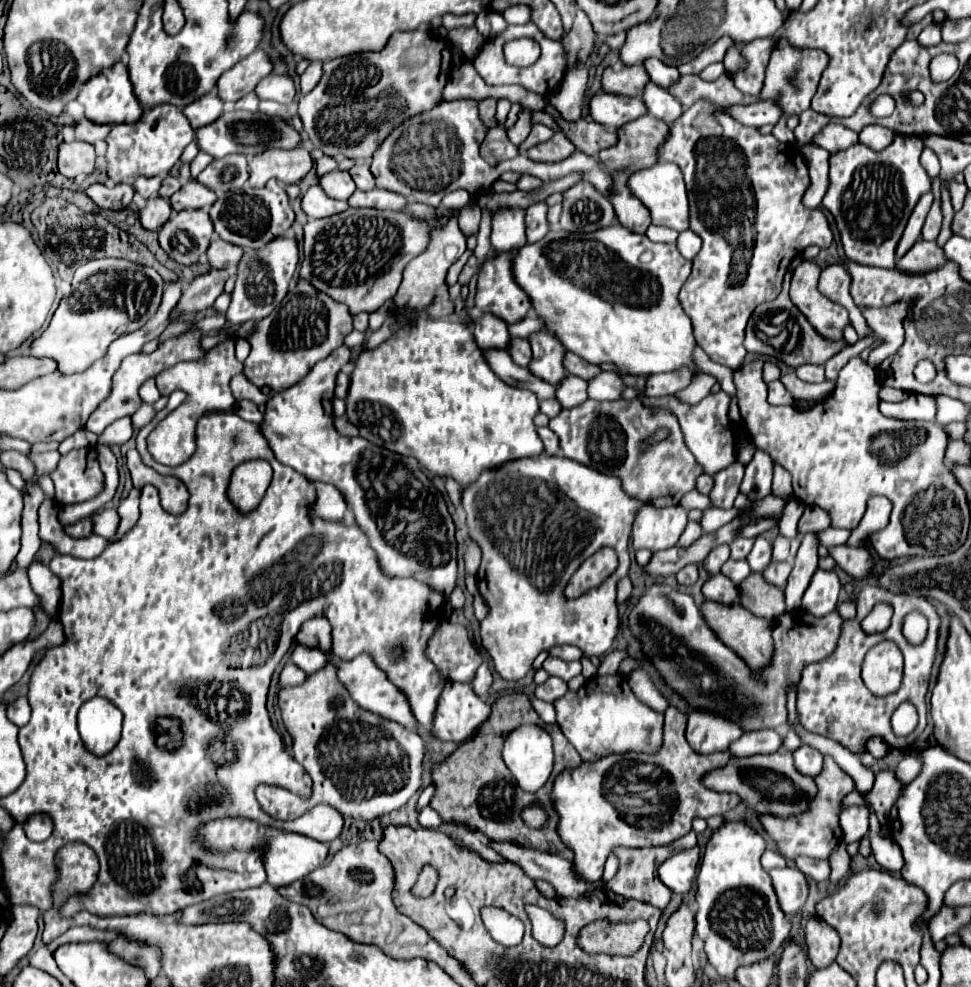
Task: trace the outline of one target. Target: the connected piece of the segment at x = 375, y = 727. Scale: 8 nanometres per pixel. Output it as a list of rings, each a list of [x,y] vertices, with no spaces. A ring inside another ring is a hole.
[[[333,664],[307,676],[299,686],[283,688],[279,692],[279,708],[285,728],[293,738],[293,758],[311,776],[313,786],[311,796],[301,798],[275,784],[259,784],[257,800],[269,816],[295,820],[305,810],[329,802],[345,816],[375,820],[381,814],[399,810],[421,788],[423,738],[353,702],[349,692],[339,684]]]

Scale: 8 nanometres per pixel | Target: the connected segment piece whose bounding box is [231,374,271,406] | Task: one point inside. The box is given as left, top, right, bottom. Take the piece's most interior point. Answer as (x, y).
(242, 389)

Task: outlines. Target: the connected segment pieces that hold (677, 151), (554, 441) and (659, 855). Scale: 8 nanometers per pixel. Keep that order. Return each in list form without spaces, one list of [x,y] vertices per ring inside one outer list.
[[[697,100],[689,110],[685,110],[685,114],[673,122],[671,126],[671,134],[669,134],[669,142],[665,142],[665,146],[661,146],[661,158],[665,162],[675,162],[683,176],[685,176],[685,184],[687,184],[687,192],[689,192],[689,202],[691,202],[691,230],[703,240],[703,248],[701,252],[693,258],[693,272],[691,276],[687,278],[687,282],[683,284],[681,292],[679,292],[679,298],[681,298],[681,306],[685,310],[685,314],[691,318],[693,322],[693,330],[695,330],[695,338],[697,338],[697,344],[703,348],[703,352],[717,364],[725,364],[733,370],[737,370],[745,356],[747,356],[747,350],[743,346],[743,334],[745,334],[745,326],[747,326],[747,320],[749,316],[753,314],[753,310],[763,304],[763,302],[771,302],[777,298],[777,294],[781,292],[781,280],[783,280],[783,274],[785,270],[789,268],[789,262],[793,260],[793,256],[797,256],[799,252],[803,252],[807,246],[821,246],[821,248],[827,248],[833,240],[833,234],[831,234],[831,228],[829,228],[829,222],[825,218],[825,214],[821,210],[809,210],[801,204],[801,198],[809,186],[809,174],[807,174],[807,166],[805,166],[805,160],[801,156],[801,152],[793,146],[793,144],[783,144],[779,142],[773,134],[769,136],[763,136],[759,134],[757,128],[753,126],[743,126],[741,122],[737,122],[729,112],[723,110],[723,106],[719,104],[711,104],[709,100]]]
[[[537,428],[537,434],[539,434],[539,438],[543,440],[547,454],[557,456],[557,454],[561,452],[561,448],[559,448],[559,438],[553,434],[553,430],[549,430],[549,428]]]
[[[691,830],[689,834],[679,838],[679,842],[673,842],[669,846],[657,846],[657,848],[619,848],[619,850],[615,850],[615,854],[621,860],[619,872],[617,872],[617,876],[613,880],[607,882],[607,888],[619,888],[621,896],[635,898],[639,902],[647,902],[647,904],[657,906],[657,908],[663,910],[669,904],[669,900],[671,900],[671,890],[657,878],[657,866],[665,858],[669,858],[673,852],[693,848],[695,844],[697,844],[697,834],[695,834],[695,830]]]

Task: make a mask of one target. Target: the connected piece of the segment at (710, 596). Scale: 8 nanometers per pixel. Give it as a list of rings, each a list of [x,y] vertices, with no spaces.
[[[723,574],[709,576],[709,580],[703,586],[703,594],[705,594],[707,600],[719,602],[719,604],[725,604],[725,606],[733,606],[733,604],[741,602],[741,590],[739,590],[739,586],[733,584]]]

